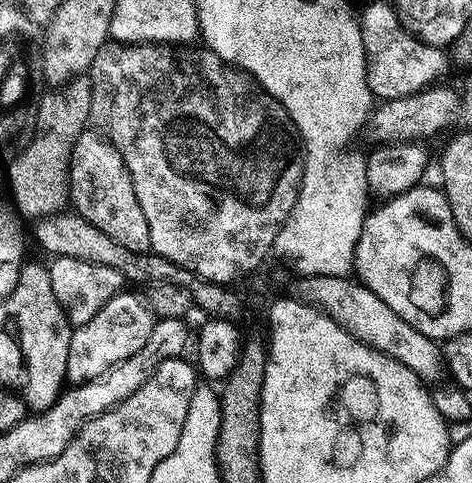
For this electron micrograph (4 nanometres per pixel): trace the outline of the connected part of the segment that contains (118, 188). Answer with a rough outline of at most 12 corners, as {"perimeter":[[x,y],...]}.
{"perimeter":[[85,128],[66,190],[75,213],[147,254],[150,224],[111,139]]}

